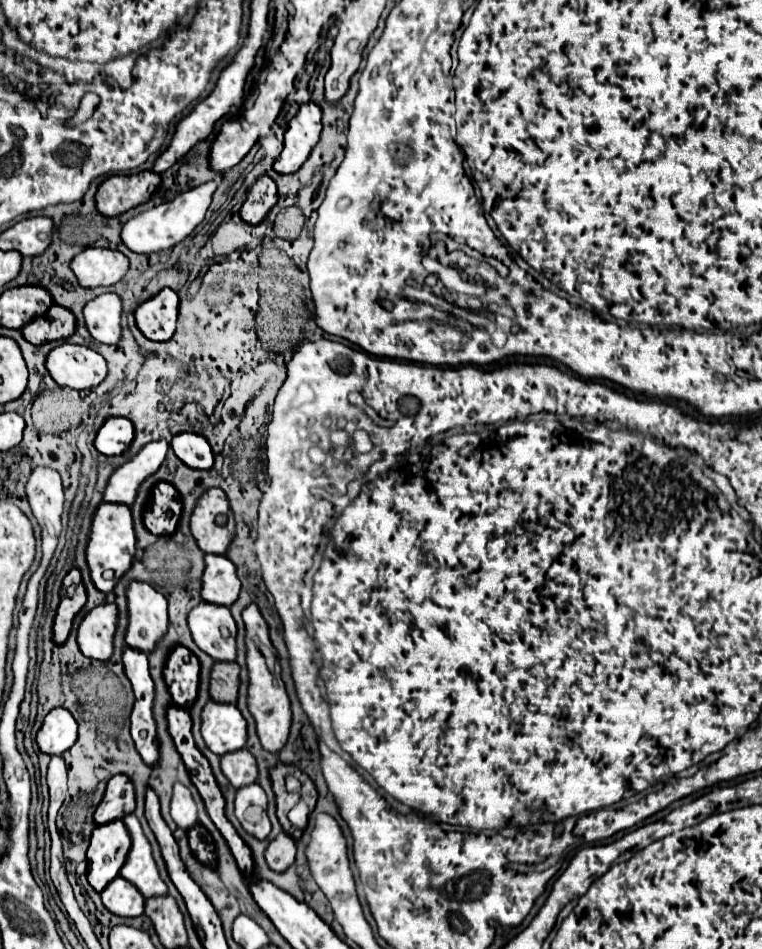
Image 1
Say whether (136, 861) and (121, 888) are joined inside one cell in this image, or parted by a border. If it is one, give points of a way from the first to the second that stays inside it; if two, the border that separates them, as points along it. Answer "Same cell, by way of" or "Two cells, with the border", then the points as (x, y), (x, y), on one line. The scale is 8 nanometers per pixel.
Two cells, with the border (119, 876), (121, 876), (122, 878), (127, 878), (143, 894), (143, 897), (146, 900)

